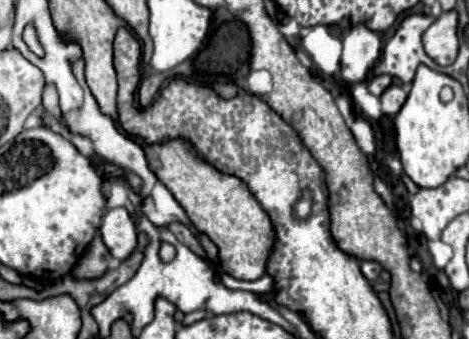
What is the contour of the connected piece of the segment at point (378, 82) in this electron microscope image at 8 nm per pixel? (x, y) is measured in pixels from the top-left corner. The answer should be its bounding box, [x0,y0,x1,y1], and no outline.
[368,74,392,96]

